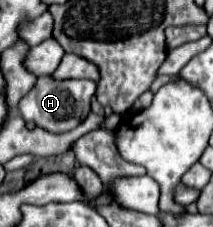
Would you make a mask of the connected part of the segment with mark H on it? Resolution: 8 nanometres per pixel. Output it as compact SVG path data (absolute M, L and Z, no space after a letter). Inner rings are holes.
M45 74L39 76L33 90L29 90L25 98L21 98L19 112L25 122L35 122L37 126L51 132L67 132L77 128L85 120L95 90L97 84L93 80L57 80L53 78L53 74Z

